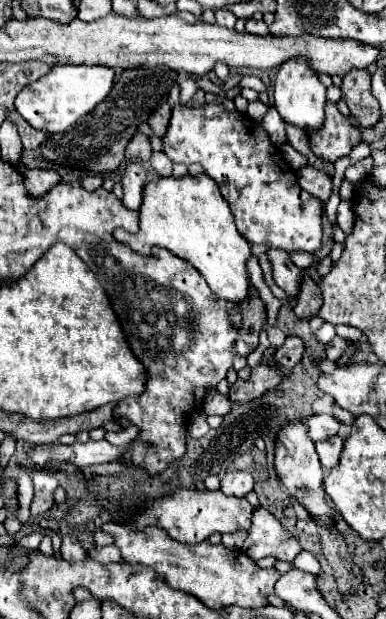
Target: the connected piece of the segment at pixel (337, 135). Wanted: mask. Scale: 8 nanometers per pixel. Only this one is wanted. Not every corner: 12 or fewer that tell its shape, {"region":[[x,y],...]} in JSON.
{"region":[[326,102],[326,118],[308,130],[312,152],[336,162],[362,140],[362,130]]}

